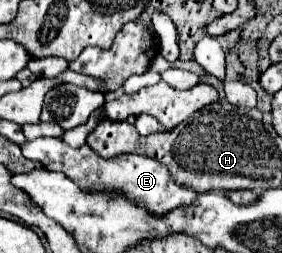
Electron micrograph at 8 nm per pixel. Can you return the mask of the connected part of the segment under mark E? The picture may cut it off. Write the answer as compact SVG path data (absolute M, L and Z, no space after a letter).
M36 138L32 142L20 144L20 148L22 148L24 158L42 164L42 168L46 168L46 170L56 170L56 172L66 174L82 190L94 190L94 184L98 184L98 190L106 188L112 194L126 196L130 202L134 202L136 206L146 210L150 216L160 218L160 216L166 216L168 212L172 212L174 208L186 208L186 206L194 204L194 200L198 196L192 188L178 184L170 176L168 168L154 158L146 158L146 156L138 156L138 154L120 154L110 160L102 160L100 156L96 156L96 152L88 144L84 144L82 148L70 148L60 138Z

